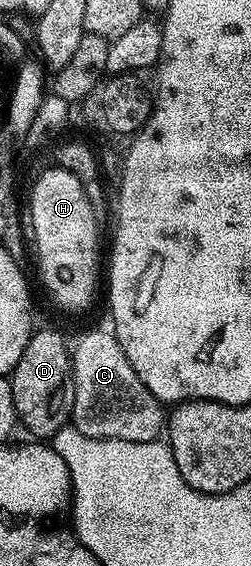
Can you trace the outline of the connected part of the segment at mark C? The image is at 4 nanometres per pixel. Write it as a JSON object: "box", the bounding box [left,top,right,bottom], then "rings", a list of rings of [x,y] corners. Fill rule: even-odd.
{"box":[72,328,167,442],"rings":[[[93,328],[78,338],[72,345],[73,358],[73,415],[72,427],[78,428],[84,436],[93,440],[122,440],[123,442],[151,442],[162,435],[163,425],[167,420],[167,412],[161,401],[157,400],[151,390],[135,374],[127,354],[119,346],[117,337],[112,331]]]}

